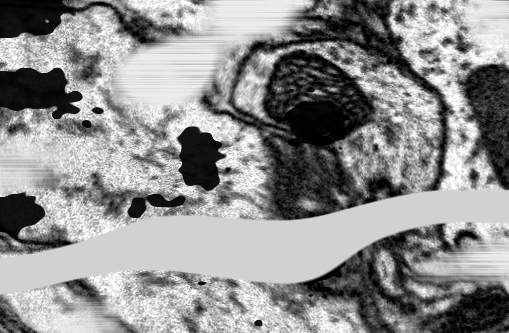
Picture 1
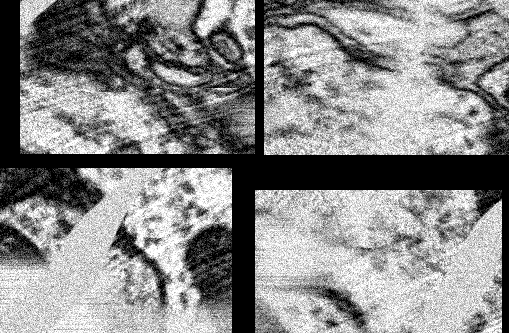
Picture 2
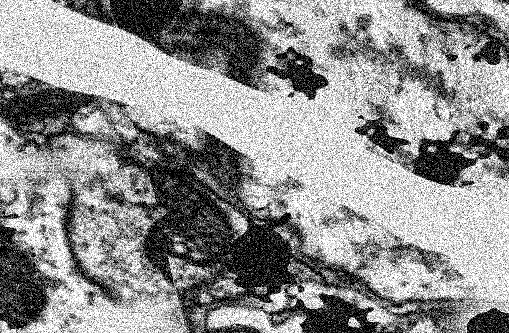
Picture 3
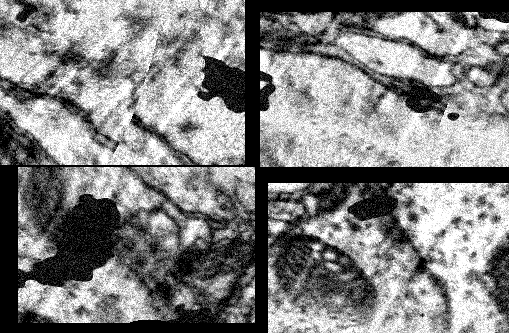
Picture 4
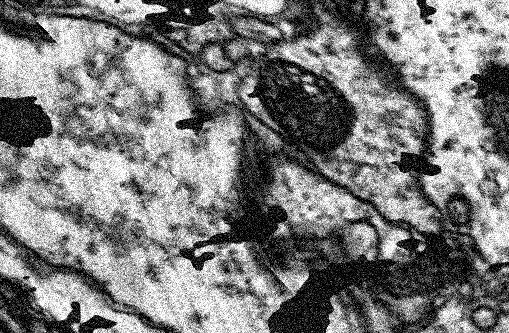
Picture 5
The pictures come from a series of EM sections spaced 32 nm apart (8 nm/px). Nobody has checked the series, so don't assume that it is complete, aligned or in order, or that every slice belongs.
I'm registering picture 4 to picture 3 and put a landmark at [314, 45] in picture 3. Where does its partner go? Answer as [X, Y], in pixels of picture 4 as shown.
[211, 45]

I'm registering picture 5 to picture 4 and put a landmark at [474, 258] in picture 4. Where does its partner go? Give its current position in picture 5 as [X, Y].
[460, 72]

